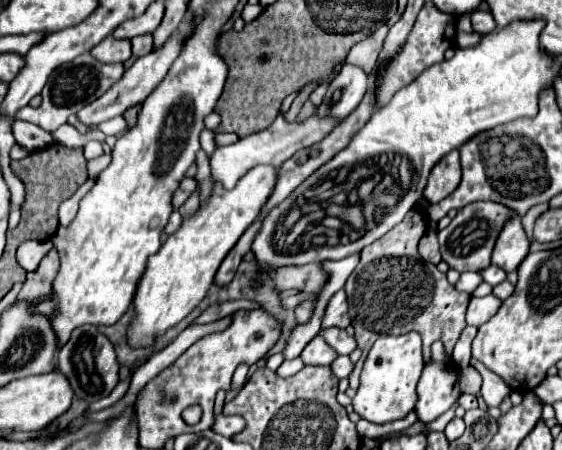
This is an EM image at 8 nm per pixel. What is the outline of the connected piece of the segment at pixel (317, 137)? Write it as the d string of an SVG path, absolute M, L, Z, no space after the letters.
M312 114L310 118L302 120L302 122L286 122L282 115L266 128L260 130L256 134L250 134L246 138L240 138L236 144L218 148L212 158L210 158L210 166L212 166L212 178L220 180L224 184L224 188L234 188L236 182L256 164L270 164L270 166L280 166L282 162L286 162L288 158L292 158L292 154L296 154L302 148L308 148L316 142L320 142L322 138L326 138L328 132L334 130L334 126L340 124L338 118L320 118L318 114Z

